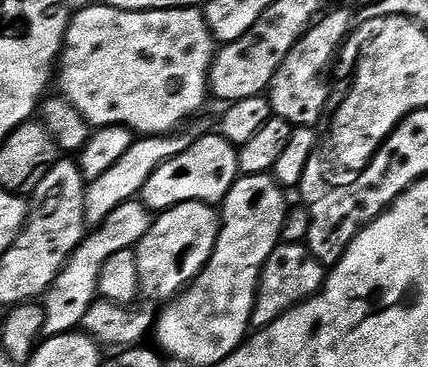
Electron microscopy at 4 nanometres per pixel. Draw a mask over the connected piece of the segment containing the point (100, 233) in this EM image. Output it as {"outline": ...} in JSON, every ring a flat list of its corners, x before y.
{"outline":[[141,198,129,199,124,201,124,205,116,205,116,209,87,234,81,245,68,257,66,264,58,270,58,276,50,282,50,288,46,291,41,304,44,309,43,336,63,335,81,328,89,307,99,298,100,269,104,269,108,257,113,254,137,248,144,233,148,233,151,222,152,213]]}

